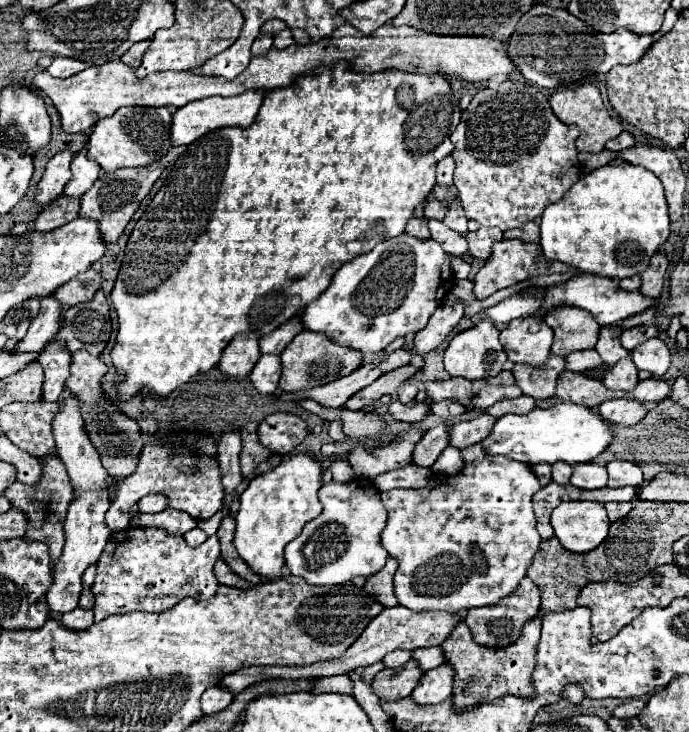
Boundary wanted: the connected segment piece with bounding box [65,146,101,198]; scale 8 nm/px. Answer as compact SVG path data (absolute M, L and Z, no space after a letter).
M87 146L73 158L71 162L71 172L73 172L73 178L67 182L65 186L65 194L67 196L75 196L75 198L81 198L83 192L87 192L93 182L99 178L99 172L101 172L101 166L93 160L87 158Z

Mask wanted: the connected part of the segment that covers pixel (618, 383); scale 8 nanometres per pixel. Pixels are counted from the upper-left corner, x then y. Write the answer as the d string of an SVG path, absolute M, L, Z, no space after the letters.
M623 358L619 360L619 364L613 364L605 370L603 376L603 384L609 390L633 390L637 386L637 368L633 364L631 358Z

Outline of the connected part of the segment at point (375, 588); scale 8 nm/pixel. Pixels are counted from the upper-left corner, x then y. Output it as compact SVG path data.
M389 556L383 570L369 576L367 582L365 582L365 590L387 608L397 604L397 598L393 594L393 574L395 574L395 570L397 570L397 560Z

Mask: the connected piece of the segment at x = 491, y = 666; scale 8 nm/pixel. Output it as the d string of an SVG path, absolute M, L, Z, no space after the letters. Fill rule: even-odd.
M535 616L529 620L523 630L519 640L515 640L507 648L487 648L481 646L473 640L469 628L465 622L461 622L451 636L441 644L447 662L455 668L455 684L453 684L453 700L455 708L467 708L467 706L477 706L481 702L497 700L501 694L515 694L515 696L533 696L533 682L531 682L531 672L537 656L537 640L541 632L541 616Z

